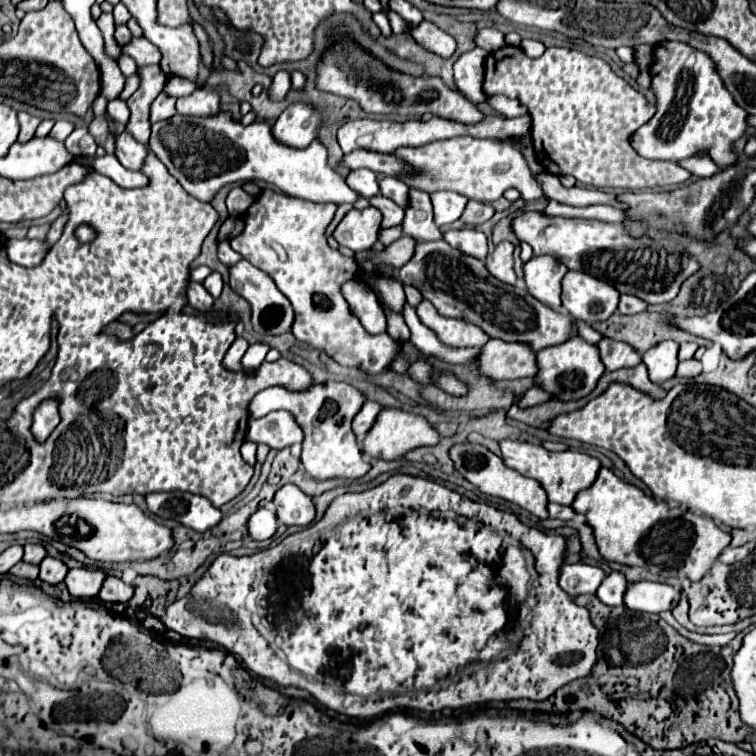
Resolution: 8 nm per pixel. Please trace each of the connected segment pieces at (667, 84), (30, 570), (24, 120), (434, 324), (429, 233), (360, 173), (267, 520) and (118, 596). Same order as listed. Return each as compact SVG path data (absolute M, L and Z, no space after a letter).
M661 41L653 49L653 63L649 73L651 73L651 89L657 97L657 105L655 105L657 113L643 127L639 127L637 133L633 133L631 137L633 149L647 159L671 159L671 161L681 161L695 155L701 149L707 149L709 157L721 169L727 169L729 165L737 165L739 155L733 145L747 131L747 111L741 109L731 97L731 93L727 91L719 71L715 69L715 61L707 53L683 41Z
M19 563L19 565L15 565L15 569L11 569L9 571L11 575L15 575L15 577L23 577L23 579L31 579L31 581L35 581L37 579L37 575L39 575L39 567L37 565L29 565L29 563Z
M19 113L19 123L21 123L19 141L29 141L35 135L35 129L41 123L41 119L39 117L33 117L29 113Z
M429 301L419 303L417 315L421 317L421 323L433 329L439 341L449 347L479 347L489 341L489 335L483 329L451 317L441 317Z
M411 189L411 209L405 211L403 233L417 241L439 241L441 231L433 223L433 209L427 193Z
M355 169L349 173L349 177L345 179L347 185L365 199L371 199L375 195L379 195L379 183L377 183L377 175L369 169Z
M259 509L251 515L249 523L247 523L247 529L249 529L249 535L255 539L255 541L265 541L265 539L271 539L277 531L277 515L273 509Z
M107 577L99 591L99 599L105 603L125 603L133 597L133 587L123 583L119 577Z

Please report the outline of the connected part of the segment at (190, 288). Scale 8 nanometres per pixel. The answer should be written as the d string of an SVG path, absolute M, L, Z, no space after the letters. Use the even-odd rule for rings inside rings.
M189 283L187 285L187 305L193 307L201 315L213 313L213 303L215 299L205 291L201 283Z

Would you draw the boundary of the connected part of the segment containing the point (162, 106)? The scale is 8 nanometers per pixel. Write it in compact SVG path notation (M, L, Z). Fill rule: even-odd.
M159 93L157 99L151 103L151 123L169 119L175 115L175 97L167 97L165 93Z

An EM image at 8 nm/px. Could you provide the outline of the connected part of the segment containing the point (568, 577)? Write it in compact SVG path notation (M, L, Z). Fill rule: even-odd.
M575 563L575 565L563 565L559 573L559 587L569 595L583 595L583 593L595 593L601 585L605 573L601 567L587 565L587 563Z

